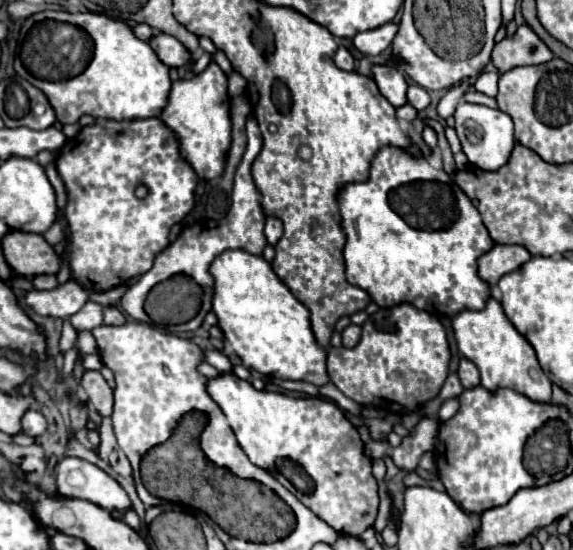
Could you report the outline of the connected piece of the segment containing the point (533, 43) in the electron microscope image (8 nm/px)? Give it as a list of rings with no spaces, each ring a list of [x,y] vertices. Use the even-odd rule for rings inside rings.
[[[521,25],[513,37],[497,43],[491,55],[491,61],[501,73],[521,65],[547,63],[549,59],[553,59],[553,53],[529,25]]]

